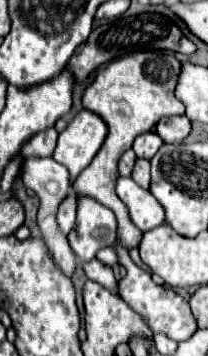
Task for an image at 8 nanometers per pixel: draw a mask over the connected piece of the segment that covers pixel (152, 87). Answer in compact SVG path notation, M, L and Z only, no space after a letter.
M137 50L131 54L125 54L119 60L113 60L107 68L97 72L95 80L83 92L83 108L101 116L103 122L107 124L109 134L101 150L93 158L93 162L75 180L75 190L79 194L95 198L97 202L101 202L103 206L115 212L119 222L119 240L125 248L139 246L143 232L133 226L125 204L117 200L117 194L115 194L115 180L119 176L117 160L121 158L125 150L131 148L133 140L139 134L155 128L155 124L163 116L181 116L185 112L183 102L179 102L173 94L177 78L179 78L179 70L181 70L179 60L173 54L167 54L165 50Z

